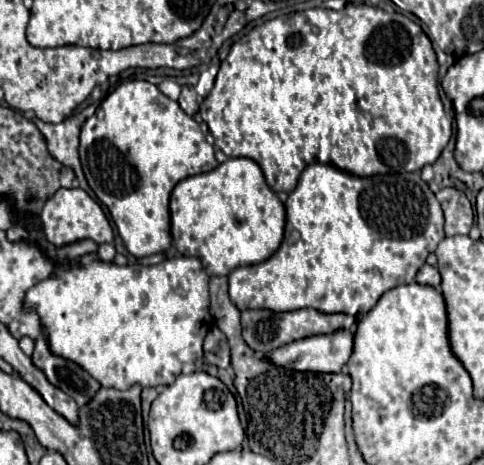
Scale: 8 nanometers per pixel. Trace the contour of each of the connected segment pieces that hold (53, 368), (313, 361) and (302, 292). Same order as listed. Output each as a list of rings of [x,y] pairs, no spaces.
[[[44,334],[38,336],[34,342],[36,348],[32,354],[32,364],[46,374],[52,386],[66,392],[72,400],[76,400],[78,406],[86,406],[88,400],[92,400],[92,396],[100,390],[100,384],[78,364],[54,356],[48,348]]]
[[[346,330],[310,336],[280,346],[266,358],[276,366],[298,372],[342,372],[352,354],[352,338]]]
[[[316,162],[304,168],[298,186],[290,192],[284,206],[286,228],[280,248],[264,262],[240,266],[228,274],[230,300],[240,312],[250,308],[272,312],[316,308],[318,312],[344,312],[362,318],[386,290],[414,282],[426,256],[434,252],[444,238],[440,202],[420,178],[420,172],[360,178],[332,164]]]

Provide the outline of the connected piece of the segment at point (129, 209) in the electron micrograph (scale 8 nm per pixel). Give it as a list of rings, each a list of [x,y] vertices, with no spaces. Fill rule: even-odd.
[[[146,80],[124,82],[102,100],[94,116],[88,118],[82,126],[80,160],[90,188],[110,210],[110,216],[118,228],[120,238],[124,240],[126,250],[136,258],[166,252],[172,246],[168,210],[172,188],[188,176],[210,172],[218,166],[214,148],[206,142],[206,136],[202,134],[198,122],[190,118],[176,100],[170,100],[158,90],[158,86]]]

